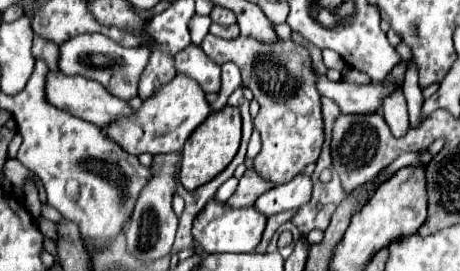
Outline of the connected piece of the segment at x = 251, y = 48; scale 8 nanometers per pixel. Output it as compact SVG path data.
M211 33L203 39L201 47L203 47L205 55L219 65L223 65L225 61L237 63L241 69L241 75L243 75L243 85L253 91L255 99L261 105L257 117L253 119L253 125L261 133L261 141L263 141L263 147L259 151L259 155L255 157L255 171L265 181L269 181L273 185L281 185L281 183L291 181L305 165L315 163L321 153L321 145L323 145L323 119L321 119L321 101L319 101L321 97L313 83L315 75L313 75L311 57L309 57L307 49L293 41L283 41L283 39L279 39L273 45L267 45L267 43L259 43L251 37L239 35L235 39L221 39Z

